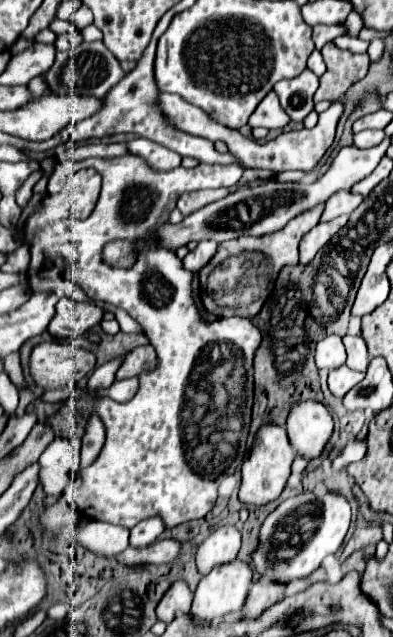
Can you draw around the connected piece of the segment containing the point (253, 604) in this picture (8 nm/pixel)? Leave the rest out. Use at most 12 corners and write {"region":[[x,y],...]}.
{"region":[[255,573],[242,610],[244,618],[258,616],[279,601],[286,586],[260,581]]}

